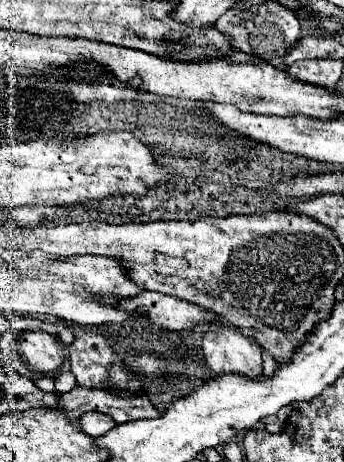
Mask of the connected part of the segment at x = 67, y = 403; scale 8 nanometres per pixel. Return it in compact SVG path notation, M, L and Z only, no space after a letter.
M75 385L69 393L61 395L59 409L65 409L72 421L76 421L81 413L99 411L115 419L115 423L127 423L135 419L153 419L161 413L151 405L145 395L139 397L123 397L115 391L105 389L89 389Z

